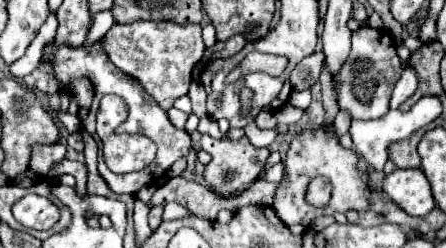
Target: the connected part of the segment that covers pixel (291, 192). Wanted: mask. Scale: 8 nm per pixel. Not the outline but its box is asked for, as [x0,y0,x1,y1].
[273,127,369,227]

